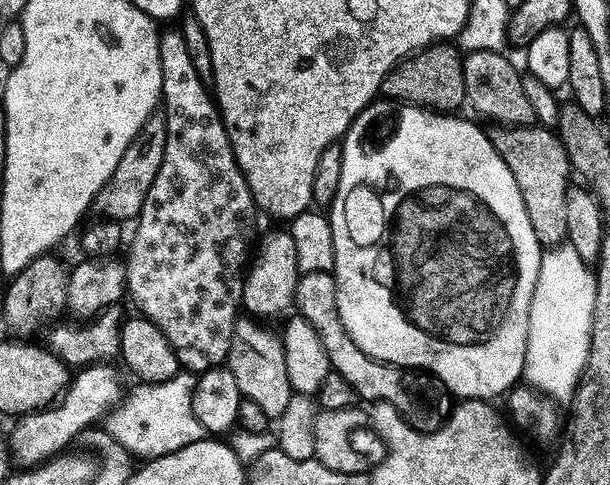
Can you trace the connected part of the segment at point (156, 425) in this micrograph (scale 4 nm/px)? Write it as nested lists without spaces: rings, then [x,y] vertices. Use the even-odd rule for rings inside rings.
[[[190,371],[180,372],[178,377],[165,382],[164,385],[148,385],[146,383],[136,384],[136,389],[122,398],[121,403],[116,404],[105,418],[105,431],[125,451],[131,453],[132,458],[143,457],[144,462],[155,461],[159,457],[173,455],[193,443],[204,440],[205,430],[195,414],[195,386],[197,384],[196,374]]]

